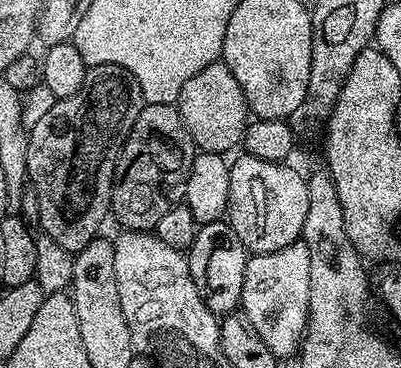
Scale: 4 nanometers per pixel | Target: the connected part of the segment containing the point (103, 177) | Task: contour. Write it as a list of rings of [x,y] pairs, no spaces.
[[[92,65],[87,68],[84,83],[74,95],[55,100],[52,104],[54,106],[51,109],[49,106],[40,115],[40,123],[29,126],[28,171],[26,172],[26,176],[29,184],[32,186],[32,193],[38,196],[38,217],[42,220],[41,232],[45,236],[56,239],[56,243],[60,243],[60,247],[64,247],[69,253],[75,254],[84,247],[88,247],[88,243],[99,236],[98,228],[105,223],[106,217],[108,221],[108,214],[110,213],[110,188],[114,185],[114,169],[118,166],[118,156],[122,154],[124,143],[128,139],[128,135],[140,115],[143,104],[140,83],[136,83],[136,79],[127,69],[116,67],[115,65]]]

